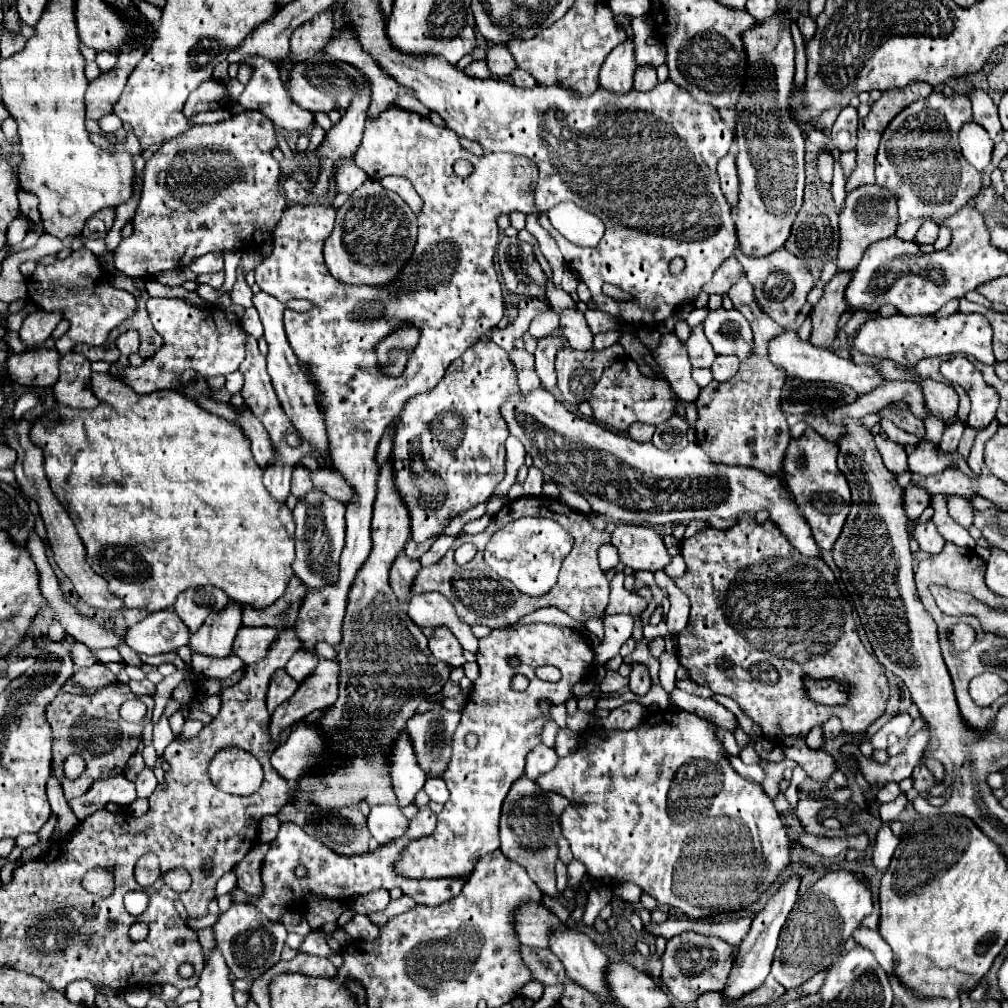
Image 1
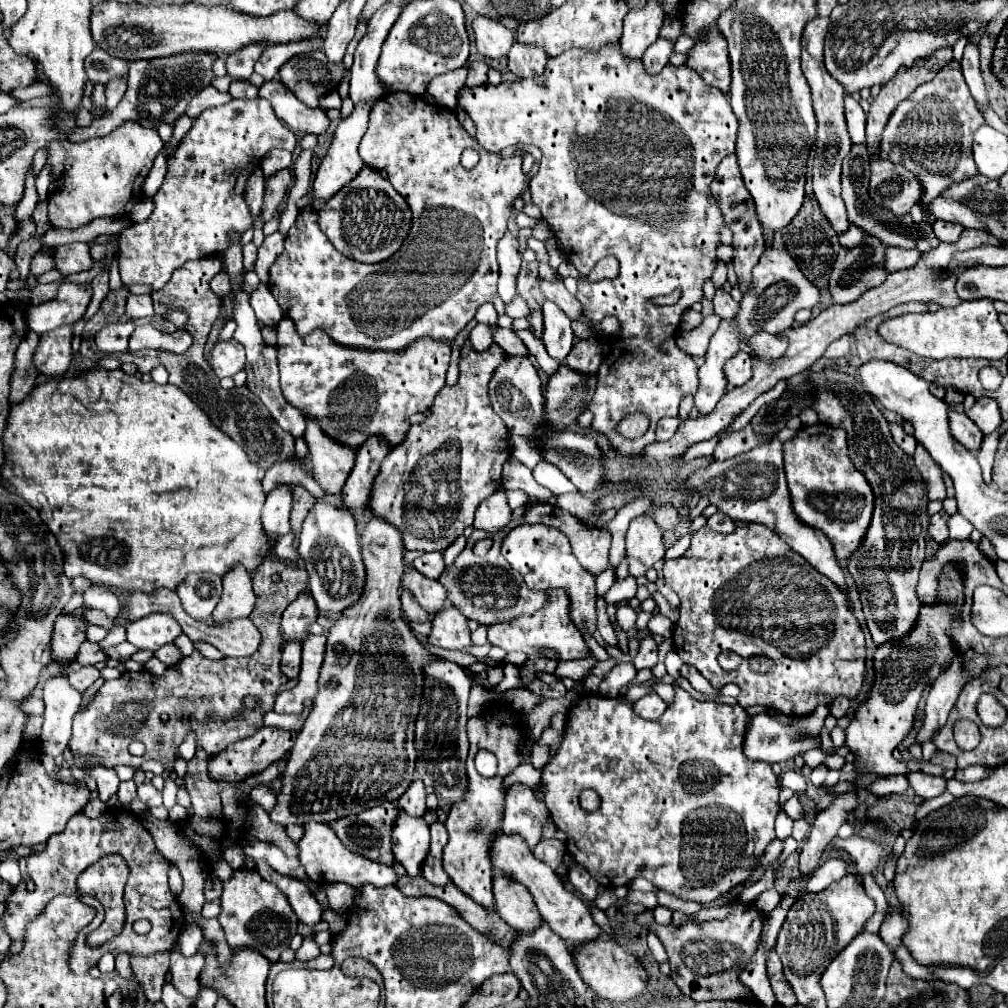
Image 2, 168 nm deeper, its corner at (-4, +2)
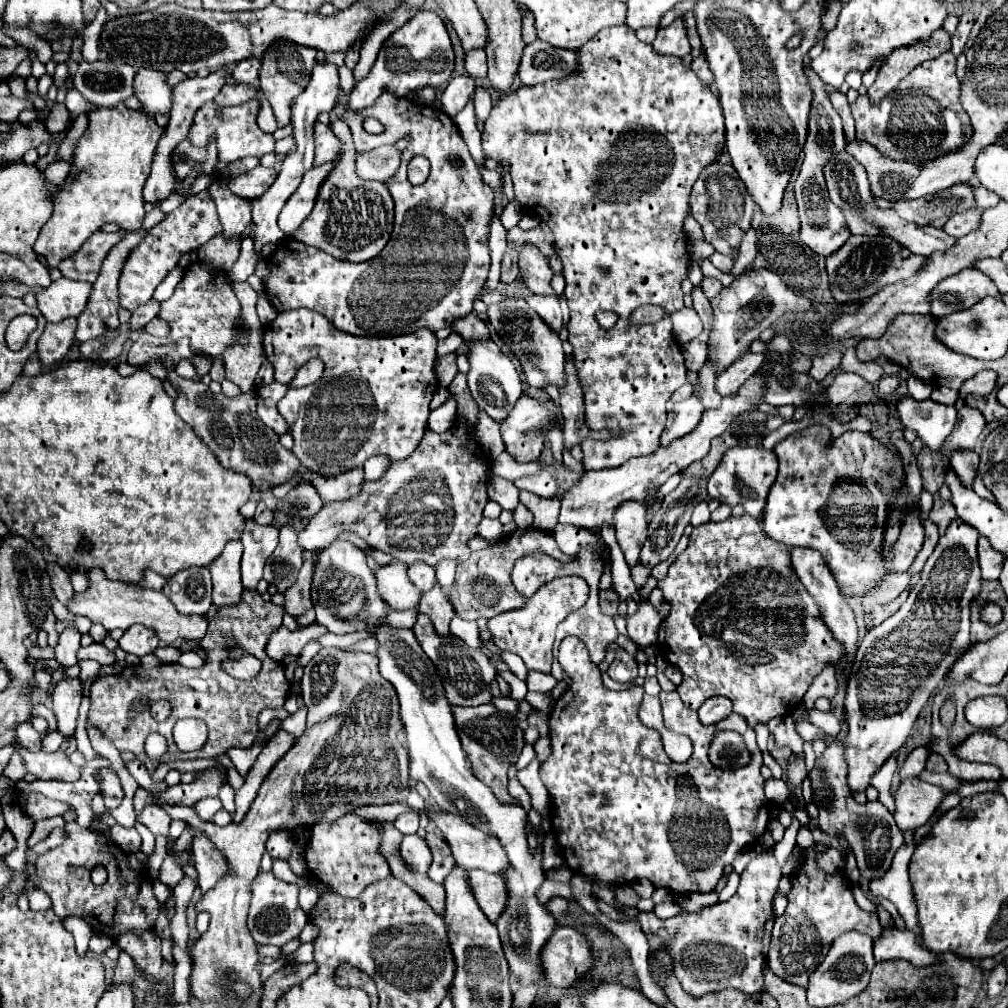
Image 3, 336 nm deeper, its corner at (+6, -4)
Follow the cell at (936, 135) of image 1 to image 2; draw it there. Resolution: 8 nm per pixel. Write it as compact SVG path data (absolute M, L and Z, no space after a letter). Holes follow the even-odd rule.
M954 59L946 63L932 81L920 85L892 111L880 139L880 157L902 163L924 181L924 197L920 201L920 205L924 205L924 201L930 201L948 185L976 175L972 139L982 125L984 117L970 95L960 63Z

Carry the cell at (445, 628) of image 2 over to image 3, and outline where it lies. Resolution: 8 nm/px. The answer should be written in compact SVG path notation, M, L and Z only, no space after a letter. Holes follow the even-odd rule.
M436 583L434 589L426 591L420 599L420 613L426 613L438 635L450 635L450 621L454 619L454 609L446 599L444 589Z

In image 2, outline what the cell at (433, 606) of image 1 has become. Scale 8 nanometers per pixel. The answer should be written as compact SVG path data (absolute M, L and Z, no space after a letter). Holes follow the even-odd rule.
M410 567L402 575L400 585L402 585L402 589L408 589L430 615L436 615L440 609L444 609L446 589L436 579L428 579Z

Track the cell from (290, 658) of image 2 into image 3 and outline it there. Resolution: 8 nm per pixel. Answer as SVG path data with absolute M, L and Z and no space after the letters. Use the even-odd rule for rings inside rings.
M314 623L314 625L310 625L310 627L300 627L298 631L288 631L286 627L280 627L280 629L276 629L276 631L272 633L272 637L268 639L266 653L268 653L270 659L274 659L276 663L282 663L284 657L288 657L288 655L298 657L298 655L302 653L302 647L304 647L308 641L312 641L312 639L324 635L324 633L326 633L326 629L324 629L322 625L318 625L318 623Z

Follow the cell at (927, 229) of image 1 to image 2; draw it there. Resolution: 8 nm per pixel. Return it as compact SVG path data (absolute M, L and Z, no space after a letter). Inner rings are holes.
M936 221L934 223L934 233L944 243L958 241L960 235L962 235L962 231L964 231L964 225L960 225L960 223L952 223L952 221Z

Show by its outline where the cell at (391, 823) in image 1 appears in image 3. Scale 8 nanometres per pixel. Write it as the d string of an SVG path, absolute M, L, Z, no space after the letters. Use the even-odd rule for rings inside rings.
M416 833L414 835L404 835L404 839L400 843L400 855L406 861L406 865L412 871L418 871L418 873L426 873L430 863L432 863L428 843L422 837L418 837Z

